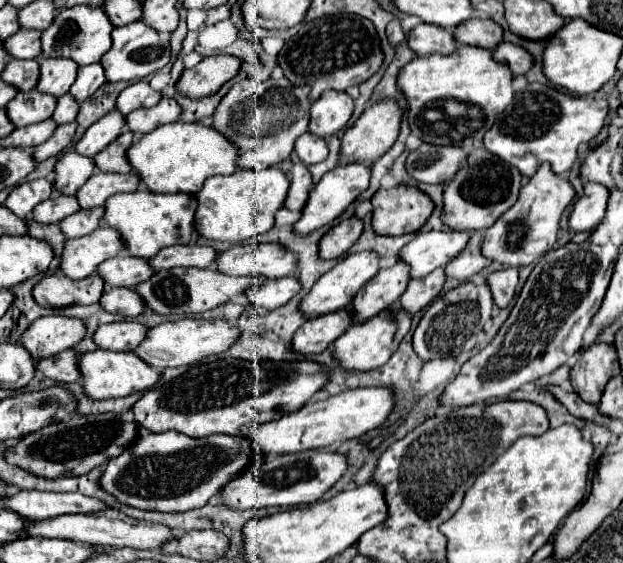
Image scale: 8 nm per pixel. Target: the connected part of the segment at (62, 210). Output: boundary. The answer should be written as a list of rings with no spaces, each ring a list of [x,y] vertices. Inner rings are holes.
[[[53,195],[51,199],[39,203],[39,207],[35,207],[33,211],[33,219],[39,223],[59,223],[65,217],[73,215],[75,211],[79,211],[79,203],[75,197],[69,195]]]

